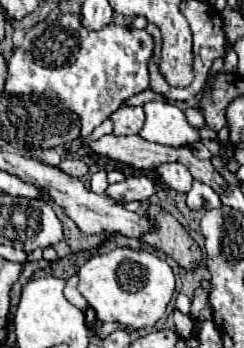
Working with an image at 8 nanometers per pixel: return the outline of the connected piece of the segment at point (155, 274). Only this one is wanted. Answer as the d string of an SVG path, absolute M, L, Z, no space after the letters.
M117 247L105 255L91 257L77 273L79 293L95 309L103 323L123 323L129 331L153 327L165 313L175 291L175 277L171 267L153 253Z

